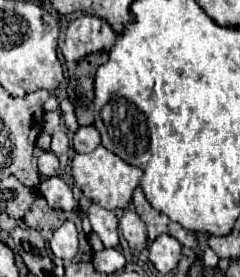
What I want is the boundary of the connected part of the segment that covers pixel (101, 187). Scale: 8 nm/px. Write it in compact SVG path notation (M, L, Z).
M98 145L94 151L76 155L72 159L72 175L74 175L74 183L82 189L86 199L98 201L104 209L126 209L132 201L134 189L140 185L144 171L140 167L128 165L118 155L114 155L106 147Z

